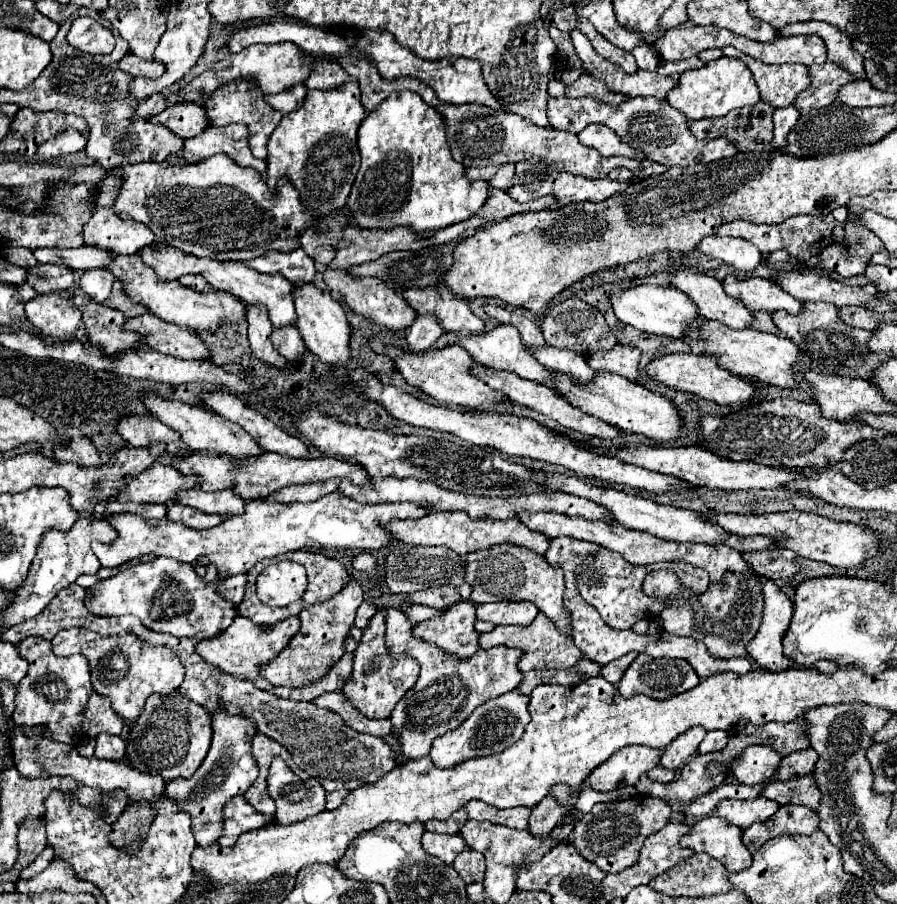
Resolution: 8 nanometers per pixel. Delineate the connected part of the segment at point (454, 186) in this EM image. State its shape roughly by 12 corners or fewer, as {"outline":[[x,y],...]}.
{"outline":[[393,92],[359,128],[347,208],[419,236],[477,214],[487,180],[443,116]]}

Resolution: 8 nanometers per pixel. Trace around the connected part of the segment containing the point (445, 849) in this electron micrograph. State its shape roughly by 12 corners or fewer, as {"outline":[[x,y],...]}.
{"outline":[[425,832],[425,852],[453,864],[467,850],[459,834]]}

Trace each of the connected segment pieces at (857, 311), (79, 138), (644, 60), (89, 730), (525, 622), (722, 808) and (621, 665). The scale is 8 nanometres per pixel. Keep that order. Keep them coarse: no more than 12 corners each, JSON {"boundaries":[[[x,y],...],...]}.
{"boundaries":[[[859,306],[839,308],[845,324],[863,330],[875,330],[881,314]],[[65,130],[39,146],[41,158],[85,150],[87,136]],[[649,44],[633,48],[639,68],[655,72],[659,58]],[[91,692],[83,708],[83,732],[121,734],[119,718],[107,696]],[[533,602],[477,606],[477,618],[529,626],[539,610]],[[757,796],[723,800],[715,814],[739,828],[769,820],[779,806]],[[635,652],[601,666],[601,676],[617,684],[635,660]]]}

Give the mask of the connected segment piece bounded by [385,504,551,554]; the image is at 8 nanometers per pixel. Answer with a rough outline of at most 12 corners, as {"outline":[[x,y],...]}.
{"outline":[[421,504],[421,520],[385,524],[405,544],[457,554],[503,542],[545,554],[551,542],[519,518],[469,518]]}

